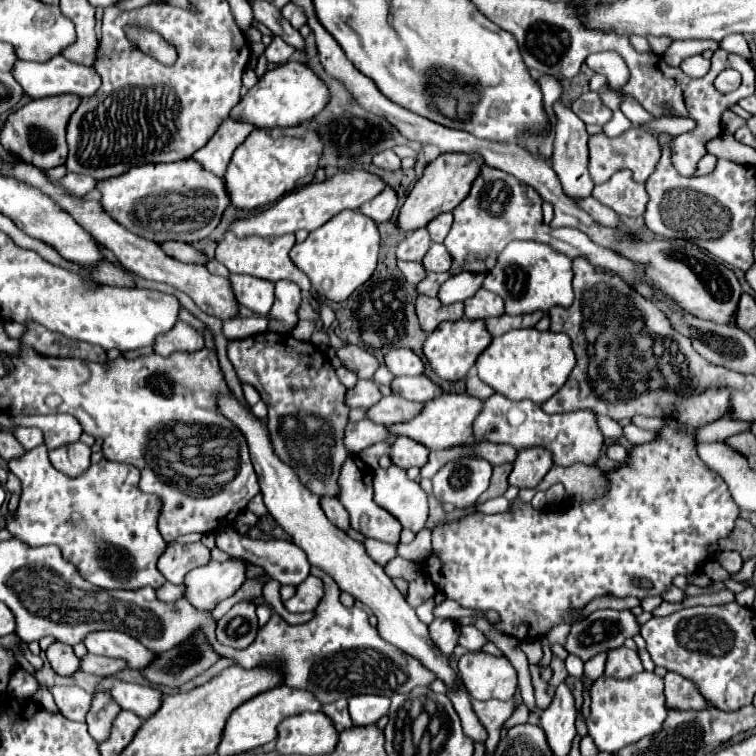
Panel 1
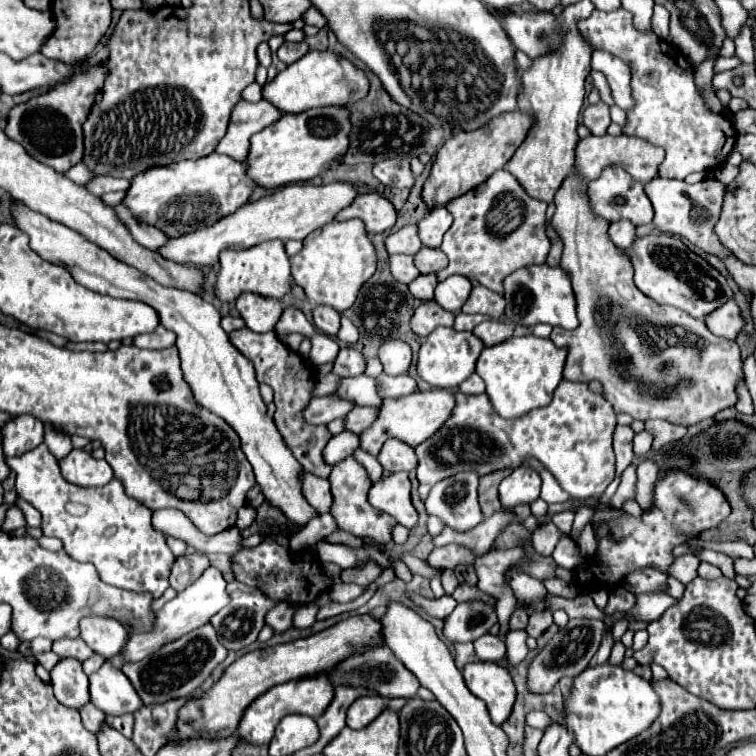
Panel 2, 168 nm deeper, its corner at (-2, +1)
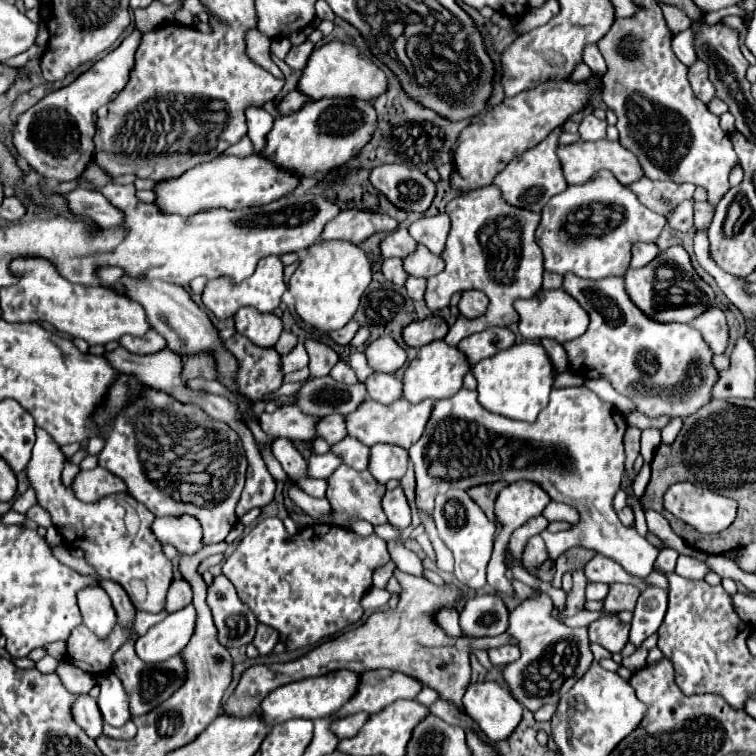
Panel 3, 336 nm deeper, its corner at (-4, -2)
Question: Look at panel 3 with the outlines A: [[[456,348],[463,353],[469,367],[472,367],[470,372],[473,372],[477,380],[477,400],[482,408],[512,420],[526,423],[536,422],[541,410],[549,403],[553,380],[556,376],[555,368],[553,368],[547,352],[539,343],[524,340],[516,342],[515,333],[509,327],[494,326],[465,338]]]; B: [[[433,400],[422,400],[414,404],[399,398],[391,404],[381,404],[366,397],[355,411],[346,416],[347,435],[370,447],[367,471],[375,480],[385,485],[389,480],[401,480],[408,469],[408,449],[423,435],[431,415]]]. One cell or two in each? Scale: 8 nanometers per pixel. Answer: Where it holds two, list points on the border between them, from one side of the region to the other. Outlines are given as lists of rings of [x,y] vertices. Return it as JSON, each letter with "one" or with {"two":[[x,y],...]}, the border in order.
{"A":{"two":[[517,342],[493,355],[480,359],[472,367]]},"B":{"two":[[370,447],[375,443],[381,442],[398,445],[407,450]]}}

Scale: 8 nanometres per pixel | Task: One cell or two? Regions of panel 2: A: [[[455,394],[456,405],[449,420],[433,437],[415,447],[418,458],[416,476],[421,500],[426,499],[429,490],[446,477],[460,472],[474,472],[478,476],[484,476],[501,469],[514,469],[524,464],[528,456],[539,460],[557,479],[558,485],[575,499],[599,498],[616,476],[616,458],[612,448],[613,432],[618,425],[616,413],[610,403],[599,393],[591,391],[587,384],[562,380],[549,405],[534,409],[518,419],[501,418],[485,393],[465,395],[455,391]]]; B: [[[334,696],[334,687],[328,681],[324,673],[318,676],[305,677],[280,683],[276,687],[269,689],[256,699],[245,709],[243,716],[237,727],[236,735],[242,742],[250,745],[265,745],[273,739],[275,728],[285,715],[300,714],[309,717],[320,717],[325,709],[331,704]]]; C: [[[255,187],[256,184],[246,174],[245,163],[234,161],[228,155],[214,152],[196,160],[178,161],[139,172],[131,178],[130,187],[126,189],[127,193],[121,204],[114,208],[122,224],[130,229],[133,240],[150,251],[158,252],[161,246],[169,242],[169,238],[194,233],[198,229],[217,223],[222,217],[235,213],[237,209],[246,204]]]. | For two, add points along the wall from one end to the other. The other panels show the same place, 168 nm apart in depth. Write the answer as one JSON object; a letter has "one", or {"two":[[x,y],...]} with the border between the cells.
{"A":"one","B":"one","C":{"two":[[121,204],[139,221],[155,226],[166,236],[170,237]]}}

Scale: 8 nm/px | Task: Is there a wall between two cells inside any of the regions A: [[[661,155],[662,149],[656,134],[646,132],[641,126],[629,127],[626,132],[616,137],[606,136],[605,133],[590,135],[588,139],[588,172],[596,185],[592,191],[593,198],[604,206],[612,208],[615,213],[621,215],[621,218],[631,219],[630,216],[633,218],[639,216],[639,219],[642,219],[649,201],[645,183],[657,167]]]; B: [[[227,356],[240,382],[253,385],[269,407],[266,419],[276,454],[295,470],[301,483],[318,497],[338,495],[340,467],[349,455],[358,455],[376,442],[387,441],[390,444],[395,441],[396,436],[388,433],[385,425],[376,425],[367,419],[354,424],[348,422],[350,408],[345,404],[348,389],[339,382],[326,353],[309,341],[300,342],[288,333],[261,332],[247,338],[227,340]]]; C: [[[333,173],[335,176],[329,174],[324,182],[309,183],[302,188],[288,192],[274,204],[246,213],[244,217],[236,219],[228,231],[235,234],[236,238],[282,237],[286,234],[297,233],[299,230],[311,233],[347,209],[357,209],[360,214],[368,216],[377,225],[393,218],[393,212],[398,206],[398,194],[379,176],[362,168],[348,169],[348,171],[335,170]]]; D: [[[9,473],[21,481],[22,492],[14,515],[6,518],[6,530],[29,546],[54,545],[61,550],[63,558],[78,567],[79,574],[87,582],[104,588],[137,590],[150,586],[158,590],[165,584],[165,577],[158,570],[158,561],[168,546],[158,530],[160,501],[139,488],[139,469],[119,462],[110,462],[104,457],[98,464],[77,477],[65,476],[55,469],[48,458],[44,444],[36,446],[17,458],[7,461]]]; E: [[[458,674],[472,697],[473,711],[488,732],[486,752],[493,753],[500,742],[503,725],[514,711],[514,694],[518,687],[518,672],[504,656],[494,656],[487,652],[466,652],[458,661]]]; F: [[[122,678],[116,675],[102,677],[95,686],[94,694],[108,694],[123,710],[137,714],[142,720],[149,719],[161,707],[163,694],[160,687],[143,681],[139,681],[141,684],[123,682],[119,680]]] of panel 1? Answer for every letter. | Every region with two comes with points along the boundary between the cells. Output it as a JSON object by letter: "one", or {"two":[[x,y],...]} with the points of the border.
{"A":{"two":[[644,184],[635,181],[630,171],[624,168],[616,170],[603,183],[596,185]]},"B":{"two":[[348,422],[343,430],[342,444],[350,454]]},"C":{"two":[[386,186],[371,199],[356,208]]},"D":"one","E":{"two":[[472,699],[492,698],[512,699]]},"F":"one"}

